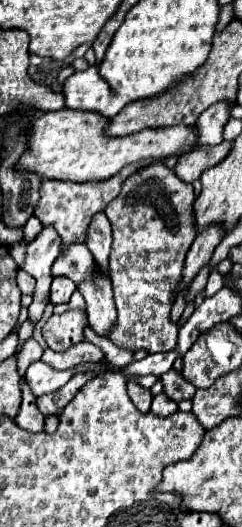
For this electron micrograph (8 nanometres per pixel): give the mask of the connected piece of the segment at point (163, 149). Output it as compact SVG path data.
M60 109L54 113L44 113L40 119L34 121L30 129L30 137L26 143L26 151L22 159L18 159L16 169L36 173L42 179L56 179L56 181L100 181L110 179L116 175L124 165L136 163L140 159L168 159L176 157L196 143L194 127L176 125L176 127L162 127L162 129L142 129L128 137L108 137L106 131L108 119L98 113L84 113L74 109Z

